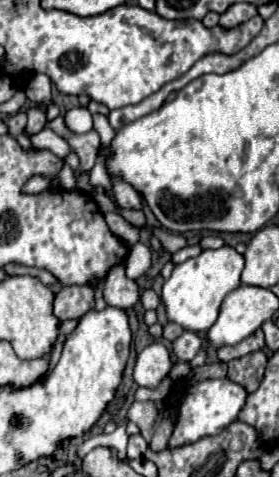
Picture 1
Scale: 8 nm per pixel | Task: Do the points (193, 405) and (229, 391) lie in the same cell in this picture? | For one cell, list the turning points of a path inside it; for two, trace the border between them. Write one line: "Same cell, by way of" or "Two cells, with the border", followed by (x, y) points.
Same cell, by way of (204, 412)

